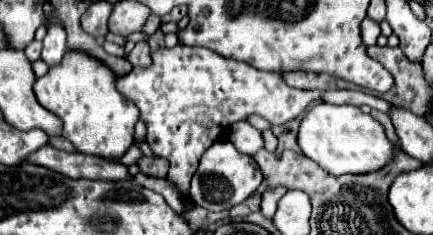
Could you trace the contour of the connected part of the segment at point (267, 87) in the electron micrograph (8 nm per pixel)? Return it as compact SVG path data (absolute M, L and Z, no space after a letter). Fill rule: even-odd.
M186 46L156 50L152 54L152 66L132 68L130 74L118 78L116 86L138 106L140 120L144 120L148 128L148 146L156 156L170 162L168 180L174 182L184 196L188 194L190 178L196 172L202 152L212 140L220 138L220 134L224 136L230 124L244 120L248 114L260 114L270 124L284 124L300 116L314 100L354 106L368 104L385 113L392 108L384 98L362 90L296 90L274 72L256 70L250 64L224 58L208 48Z

